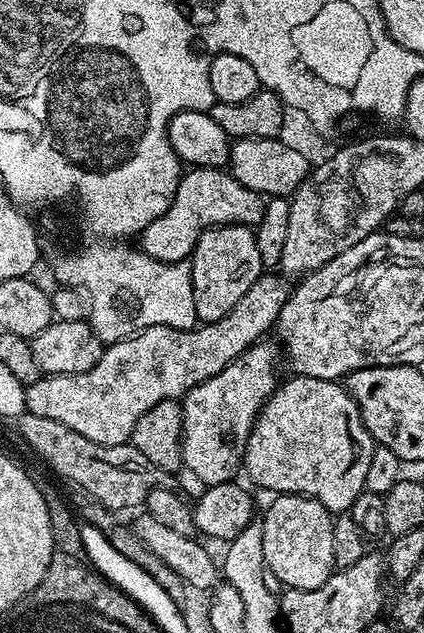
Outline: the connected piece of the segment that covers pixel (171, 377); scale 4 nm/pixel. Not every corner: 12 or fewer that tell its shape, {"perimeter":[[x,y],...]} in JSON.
{"perimeter":[[264,274],[217,322],[149,326],[85,374],[40,375],[26,411],[105,446],[221,374],[279,323]]}

